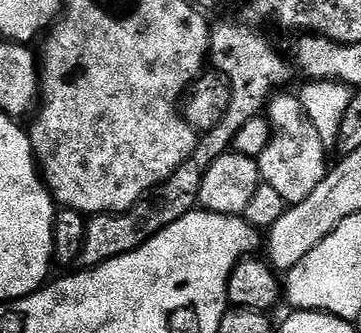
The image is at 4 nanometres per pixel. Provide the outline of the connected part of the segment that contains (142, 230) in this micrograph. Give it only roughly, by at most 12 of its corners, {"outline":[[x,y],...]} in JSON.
{"outline":[[210,29],[224,118],[133,209],[86,222],[81,263],[136,250],[199,207],[212,162],[267,111],[292,64],[262,32]]}

